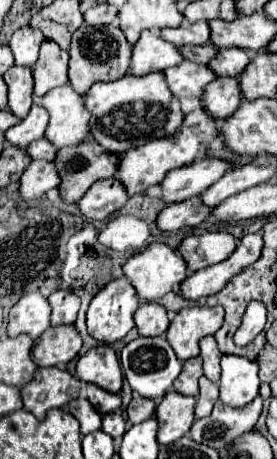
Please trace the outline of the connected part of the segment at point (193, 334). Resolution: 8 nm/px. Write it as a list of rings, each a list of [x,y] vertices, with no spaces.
[[[188,306],[182,308],[168,328],[168,342],[182,362],[200,354],[198,342],[204,336],[216,334],[224,322],[222,306]]]

